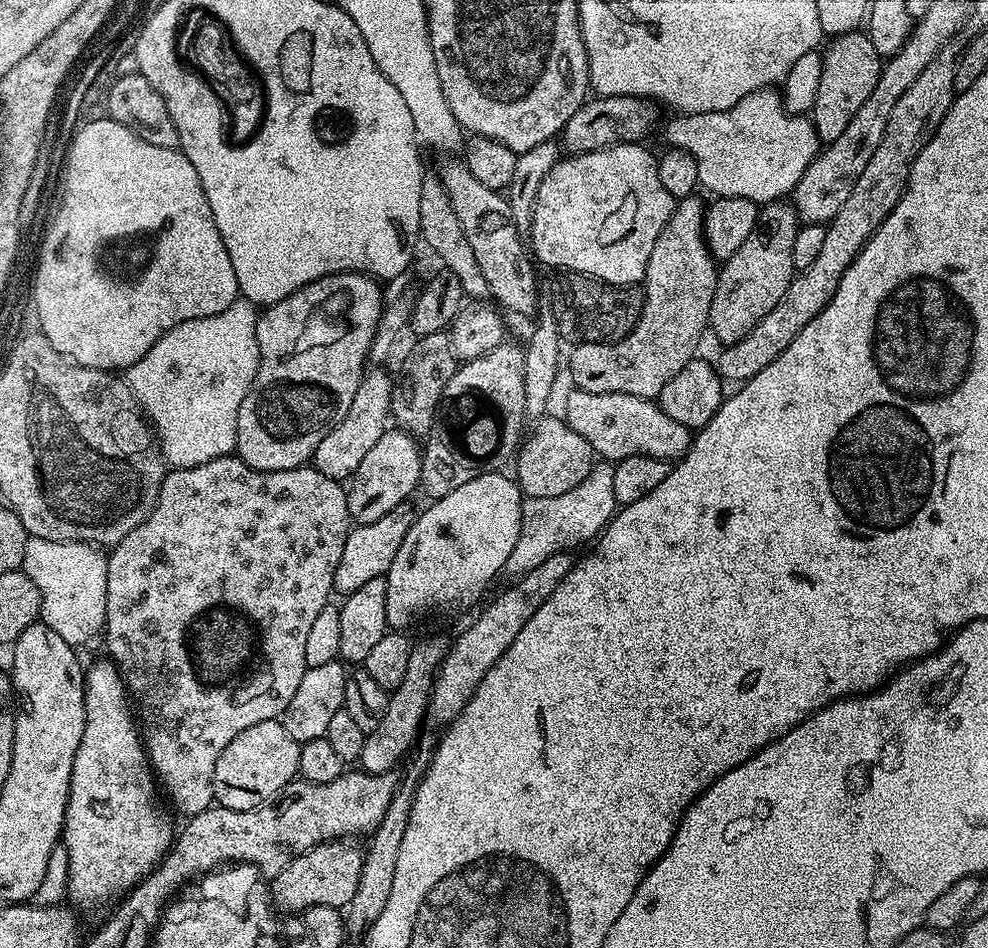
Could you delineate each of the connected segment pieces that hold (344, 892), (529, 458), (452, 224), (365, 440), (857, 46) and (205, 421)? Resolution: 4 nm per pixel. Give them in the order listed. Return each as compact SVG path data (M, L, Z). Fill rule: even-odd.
M352 838L327 840L324 844L316 844L308 852L294 858L271 881L273 905L281 913L296 912L296 914L302 914L314 906L347 909L358 890L365 856L365 849L361 846L359 848L356 844L359 843Z
M545 415L535 421L536 429L523 437L514 460L514 479L525 497L545 498L565 494L586 479L594 465L594 453L586 438L575 433L565 419L552 415Z
M425 175L422 182L422 199L418 202L418 218L420 219L420 240L439 253L445 262L445 269L458 282L462 282L465 297L472 302L484 302L490 297L490 286L486 286L486 278L474 262L474 250L470 250L470 242L466 242L466 234L458 222L458 214L454 214L454 205L450 202L450 194L446 194L446 186L442 186L439 175Z
M380 366L365 371L358 394L354 394L354 402L350 402L350 410L346 410L346 418L342 418L342 422L338 422L338 426L334 426L334 430L326 434L322 442L318 442L314 467L322 474L341 482L347 481L358 470L358 466L362 466L362 458L366 458L374 442L378 442L378 438L382 438L389 427L394 380L384 372L385 369Z
M863 31L847 32L835 37L828 49L823 49L822 80L818 82L818 98L814 98L810 119L821 142L842 138L842 130L850 126L850 118L858 114L862 102L870 98L882 67L882 58L874 50L874 42Z
M238 298L218 314L194 318L171 328L141 360L134 362L134 366L127 369L128 384L154 429L165 461L172 468L202 466L202 462L210 462L219 456L231 456L235 453L238 410L252 388L260 365L257 319L257 305Z

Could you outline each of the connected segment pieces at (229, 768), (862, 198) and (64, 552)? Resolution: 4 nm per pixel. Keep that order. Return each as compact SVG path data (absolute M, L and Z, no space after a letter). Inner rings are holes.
M279 719L258 722L250 730L242 730L214 766L214 800L221 808L235 812L263 808L271 804L298 776L300 743L286 734Z
M952 46L941 48L940 53L910 82L910 87L890 113L890 122L886 122L886 134L882 134L882 142L878 142L878 150L874 150L874 158L870 158L866 170L858 174L858 182L854 182L854 190L850 190L850 198L842 202L842 210L827 225L826 243L818 253L818 258L810 262L810 266L799 269L788 284L788 289L780 301L765 317L754 326L745 337L738 342L721 347L720 357L714 360L714 367L725 381L743 382L754 378L758 370L766 370L790 342L823 310L833 294L836 293L842 274L852 264L853 258L864 248L865 242L874 235L878 226L894 210L898 198L902 198L904 188L908 185L908 175L912 169L914 158L930 142L936 127L946 118L953 100L957 97L954 90L954 70L956 69L957 49Z
M37 536L26 542L26 558L22 570L30 582L38 586L40 620L67 644L81 646L103 633L107 565L105 553L91 544L54 542Z

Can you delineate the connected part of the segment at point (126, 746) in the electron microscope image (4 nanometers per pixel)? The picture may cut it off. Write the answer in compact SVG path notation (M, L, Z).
M103 659L97 664L89 663L84 673L86 726L82 730L78 754L74 756L74 770L70 774L70 794L62 833L62 847L68 851L70 858L67 899L73 900L71 903L77 909L100 908L103 904L111 905L119 901L125 893L159 867L174 843L172 820L160 805L158 781L152 765L148 763L148 753L144 751L140 730L130 707L128 689L124 686L120 669L111 659Z

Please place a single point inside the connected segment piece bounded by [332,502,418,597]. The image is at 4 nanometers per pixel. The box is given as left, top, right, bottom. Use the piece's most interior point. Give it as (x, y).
(370, 548)

